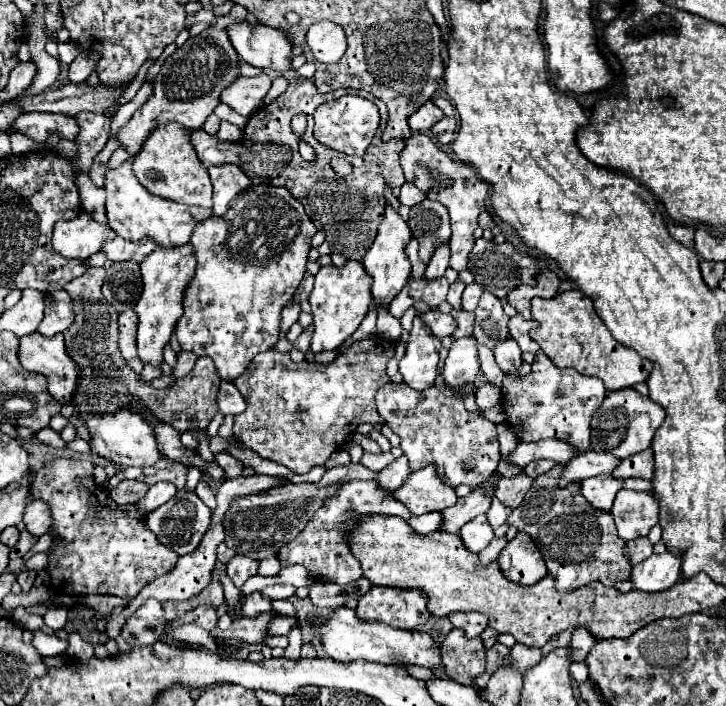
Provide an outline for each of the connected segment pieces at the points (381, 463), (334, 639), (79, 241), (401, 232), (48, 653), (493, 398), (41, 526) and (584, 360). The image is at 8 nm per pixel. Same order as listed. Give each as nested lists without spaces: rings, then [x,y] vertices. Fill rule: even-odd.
[[[363,451],[363,457],[361,457],[361,465],[363,467],[367,467],[367,469],[371,469],[371,471],[381,471],[381,469],[385,469],[389,463],[393,463],[393,455],[389,453],[389,451],[381,451],[379,455],[375,455],[375,453],[369,453],[369,451]]]
[[[251,593],[245,597],[243,607],[241,607],[243,617],[259,617],[261,613],[273,613],[273,619],[267,627],[269,637],[287,637],[295,627],[301,629],[301,621],[305,621],[313,635],[321,641],[323,651],[337,661],[371,661],[371,663],[413,663],[413,665],[423,665],[423,667],[437,667],[441,665],[441,655],[439,655],[439,645],[429,637],[429,633],[421,631],[407,631],[407,629],[391,629],[385,623],[375,623],[375,621],[361,621],[355,617],[355,611],[349,607],[339,607],[331,615],[303,615],[303,617],[293,617],[293,615],[281,615],[275,613],[271,607],[271,601],[261,597],[261,593]]]
[[[81,211],[71,221],[59,221],[53,229],[53,249],[65,259],[89,259],[105,245],[111,229]]]
[[[387,205],[383,221],[379,225],[379,233],[377,233],[371,249],[365,253],[365,257],[361,261],[365,271],[373,277],[371,293],[373,293],[373,299],[377,305],[389,307],[391,301],[395,299],[395,295],[405,287],[407,277],[411,275],[411,263],[405,255],[405,245],[409,243],[409,239],[411,239],[411,231],[409,231],[407,223],[401,219],[401,215],[391,205]]]
[[[33,631],[33,645],[43,657],[57,657],[67,651],[67,641],[57,635],[47,635],[43,631]]]
[[[483,383],[483,385],[477,387],[475,397],[477,397],[477,407],[479,409],[489,409],[489,407],[495,407],[499,403],[501,391],[493,383]]]
[[[35,499],[27,505],[23,521],[25,521],[25,527],[31,535],[41,537],[51,527],[51,511],[41,499]]]
[[[579,289],[561,293],[553,299],[533,299],[531,301],[533,319],[539,323],[537,329],[529,331],[529,335],[539,343],[545,355],[561,369],[575,369],[581,375],[599,377],[605,383],[607,391],[619,391],[633,387],[645,381],[653,369],[649,359],[641,359],[633,349],[621,347],[617,339],[613,339],[611,331],[597,317],[593,301]]]

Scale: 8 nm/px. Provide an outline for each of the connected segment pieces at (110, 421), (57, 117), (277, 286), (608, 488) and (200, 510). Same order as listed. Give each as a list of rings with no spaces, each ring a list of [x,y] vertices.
[[[127,409],[113,411],[113,413],[103,413],[103,415],[87,415],[83,419],[85,427],[89,429],[89,447],[93,453],[99,457],[105,457],[113,463],[119,463],[123,467],[149,467],[155,465],[159,459],[163,459],[157,451],[153,427],[137,413],[131,413]]]
[[[29,113],[21,115],[11,131],[21,131],[33,141],[37,141],[37,149],[47,147],[47,139],[53,131],[59,131],[63,139],[75,139],[79,133],[77,121],[73,117],[61,115],[61,113]]]
[[[271,185],[249,187],[233,199],[223,219],[209,217],[201,221],[191,235],[197,267],[183,293],[185,313],[177,323],[177,341],[181,349],[193,351],[197,357],[211,357],[217,373],[225,381],[233,381],[241,375],[257,353],[267,351],[277,343],[281,309],[293,299],[293,293],[307,271],[307,255],[315,233],[317,229],[305,215],[303,205],[285,187]]]
[[[595,475],[595,477],[589,477],[581,483],[581,495],[585,497],[585,501],[589,501],[595,509],[599,511],[609,511],[611,505],[613,505],[613,499],[617,495],[617,491],[623,487],[623,479],[613,479],[611,475]]]
[[[179,491],[169,503],[165,503],[157,511],[149,513],[147,525],[163,545],[173,549],[177,555],[187,555],[187,553],[195,551],[197,545],[201,543],[205,531],[209,529],[209,517],[211,517],[209,507],[195,493]]]

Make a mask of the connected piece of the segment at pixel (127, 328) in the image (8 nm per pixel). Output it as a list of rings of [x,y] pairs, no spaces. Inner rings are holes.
[[[127,309],[119,315],[119,349],[125,357],[125,363],[141,375],[143,365],[137,359],[137,347],[135,347],[135,333],[137,333],[137,315],[133,309]]]

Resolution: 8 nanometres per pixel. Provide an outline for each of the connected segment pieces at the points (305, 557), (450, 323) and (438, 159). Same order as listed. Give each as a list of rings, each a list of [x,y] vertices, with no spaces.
[[[349,481],[349,483],[343,483],[343,487],[339,487],[337,495],[329,497],[323,503],[323,507],[317,509],[313,519],[305,525],[305,529],[293,541],[289,541],[289,543],[285,543],[285,547],[281,547],[281,551],[277,553],[281,565],[283,567],[303,565],[303,567],[307,567],[311,577],[315,581],[321,581],[321,583],[347,585],[351,581],[357,581],[363,573],[361,573],[359,561],[349,551],[347,535],[351,531],[355,531],[361,517],[365,517],[365,515],[395,515],[395,517],[401,517],[421,535],[437,531],[439,525],[441,525],[441,513],[425,513],[425,515],[417,517],[403,503],[399,503],[395,497],[391,497],[389,491],[379,489],[375,481]]]
[[[437,309],[419,313],[419,319],[433,331],[433,335],[435,335],[437,339],[443,339],[443,337],[451,335],[451,333],[457,329],[457,323],[455,323],[453,315],[445,315],[445,313],[437,311]]]
[[[413,133],[401,151],[401,169],[405,173],[405,179],[419,187],[429,199],[441,201],[451,217],[451,267],[455,271],[465,271],[467,269],[467,255],[473,249],[475,237],[473,231],[477,229],[477,217],[481,211],[485,211],[485,199],[487,199],[487,183],[475,175],[475,171],[461,163],[453,161],[447,153],[439,151],[433,139],[425,133]]]

